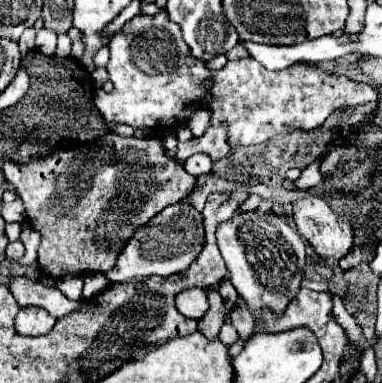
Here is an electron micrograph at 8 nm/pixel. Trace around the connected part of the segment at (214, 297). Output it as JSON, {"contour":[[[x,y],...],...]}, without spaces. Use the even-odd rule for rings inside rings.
{"contour":[[[208,291],[208,301],[210,301],[210,309],[208,313],[200,319],[204,325],[198,327],[198,331],[202,331],[206,337],[216,337],[220,331],[220,323],[224,321],[224,313],[222,313],[222,297],[218,291]]]}

